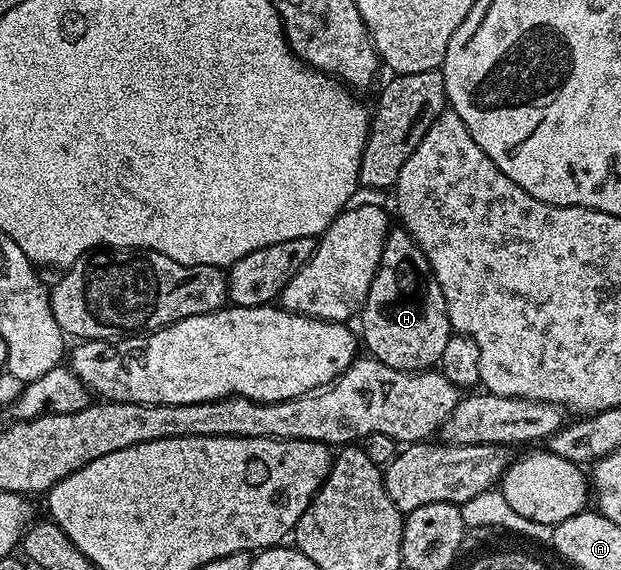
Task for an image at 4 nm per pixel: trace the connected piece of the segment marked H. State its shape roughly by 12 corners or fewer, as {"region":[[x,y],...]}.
{"region":[[390,230],[360,312],[384,365],[428,371],[452,334],[444,293]]}

